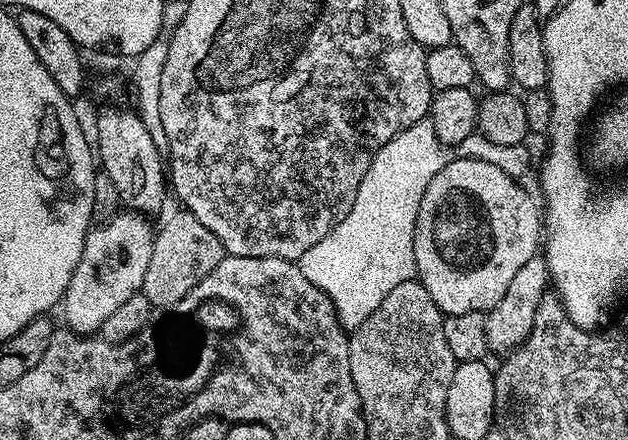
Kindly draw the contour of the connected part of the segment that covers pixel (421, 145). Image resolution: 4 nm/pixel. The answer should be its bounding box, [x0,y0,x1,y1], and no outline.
[297,120,448,332]

